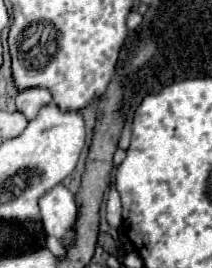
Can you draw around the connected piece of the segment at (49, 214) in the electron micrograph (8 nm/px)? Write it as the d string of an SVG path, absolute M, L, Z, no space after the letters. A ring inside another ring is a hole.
M57 184L39 198L39 208L45 232L61 240L65 246L73 244L73 224L77 218L73 194L63 184Z

